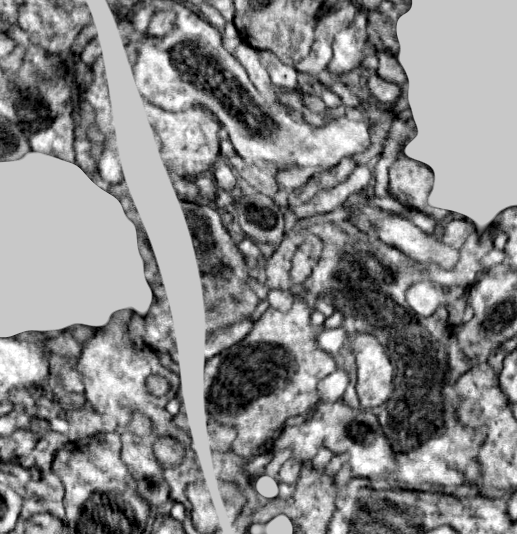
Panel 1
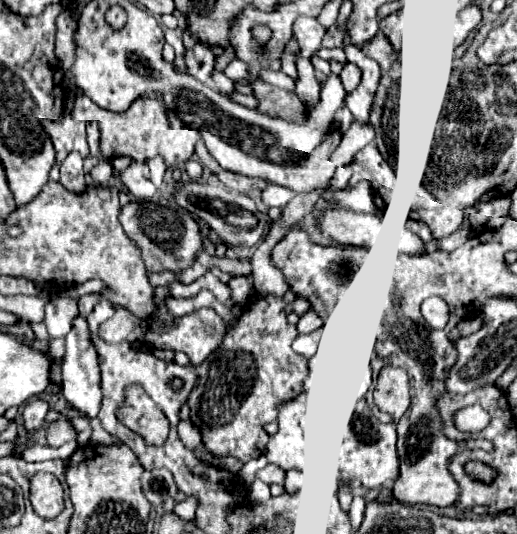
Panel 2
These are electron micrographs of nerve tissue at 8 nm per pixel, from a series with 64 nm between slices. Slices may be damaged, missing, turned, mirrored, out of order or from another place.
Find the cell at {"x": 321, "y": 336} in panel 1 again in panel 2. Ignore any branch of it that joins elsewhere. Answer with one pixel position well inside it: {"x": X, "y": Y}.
{"x": 305, "y": 345}

